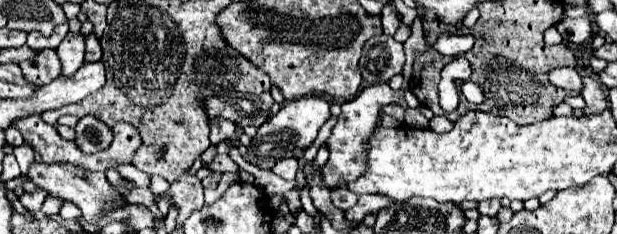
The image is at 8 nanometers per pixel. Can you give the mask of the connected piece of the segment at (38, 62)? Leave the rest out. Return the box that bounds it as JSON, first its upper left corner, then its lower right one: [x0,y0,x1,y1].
[20,49,60,87]

